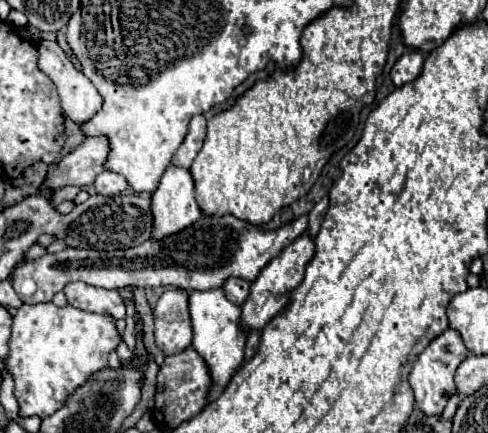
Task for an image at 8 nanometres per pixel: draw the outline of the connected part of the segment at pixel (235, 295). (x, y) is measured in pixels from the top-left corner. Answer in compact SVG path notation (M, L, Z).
M227 278L221 288L225 290L225 296L237 306L241 306L249 294L249 282L241 278Z

